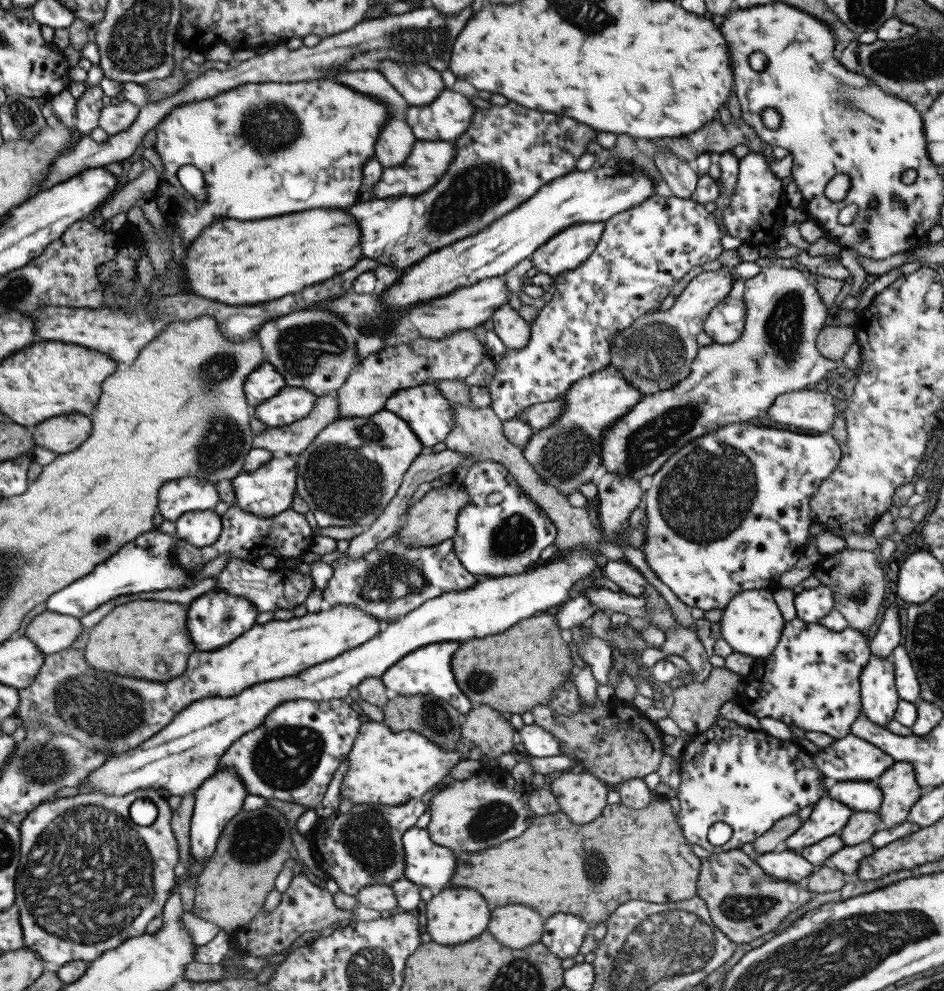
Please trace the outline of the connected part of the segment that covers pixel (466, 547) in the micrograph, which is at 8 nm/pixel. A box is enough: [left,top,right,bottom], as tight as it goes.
[451,461,556,575]

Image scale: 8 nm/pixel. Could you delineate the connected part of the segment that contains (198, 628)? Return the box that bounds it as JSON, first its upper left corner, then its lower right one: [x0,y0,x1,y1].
[188,589,258,652]

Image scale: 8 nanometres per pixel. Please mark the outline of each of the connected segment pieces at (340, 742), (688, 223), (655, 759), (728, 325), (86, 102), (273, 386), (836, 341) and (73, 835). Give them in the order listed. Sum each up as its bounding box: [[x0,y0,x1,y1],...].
[[218,699,363,810],[486,194,724,422],[531,694,665,785],[703,297,745,344],[76,86,105,138],[243,360,286,407],[816,321,855,362],[16,788,179,968]]

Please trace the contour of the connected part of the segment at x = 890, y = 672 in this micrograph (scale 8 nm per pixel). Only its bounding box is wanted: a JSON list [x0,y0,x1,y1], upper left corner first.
[859,654,901,727]

